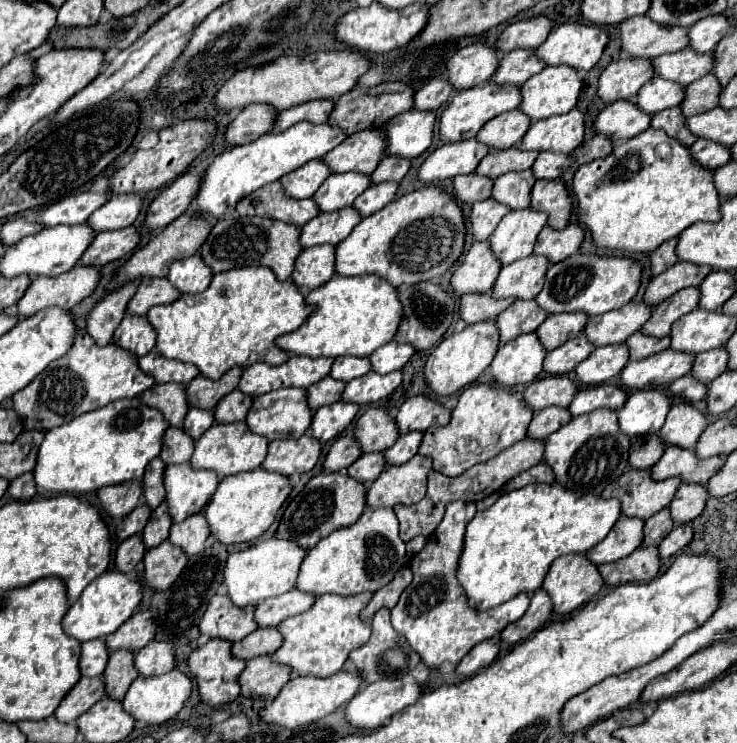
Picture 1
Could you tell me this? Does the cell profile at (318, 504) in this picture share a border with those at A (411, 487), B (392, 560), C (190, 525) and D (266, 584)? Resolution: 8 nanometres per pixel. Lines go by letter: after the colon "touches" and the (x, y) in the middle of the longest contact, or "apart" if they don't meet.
A: touches (365, 496)
B: touches (337, 529)
C: apart
D: touches (292, 540)

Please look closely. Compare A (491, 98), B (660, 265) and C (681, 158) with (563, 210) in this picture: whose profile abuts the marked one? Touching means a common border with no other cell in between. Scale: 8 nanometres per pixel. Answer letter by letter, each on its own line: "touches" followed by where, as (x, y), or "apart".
A: apart
B: apart
C: touches (573, 199)

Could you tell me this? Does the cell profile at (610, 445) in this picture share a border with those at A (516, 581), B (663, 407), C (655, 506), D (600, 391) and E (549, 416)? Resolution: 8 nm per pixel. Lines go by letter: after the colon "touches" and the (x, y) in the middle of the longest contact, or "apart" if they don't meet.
A: touches (576, 491)
B: touches (621, 429)
C: touches (614, 479)
D: touches (595, 409)
E: touches (559, 428)

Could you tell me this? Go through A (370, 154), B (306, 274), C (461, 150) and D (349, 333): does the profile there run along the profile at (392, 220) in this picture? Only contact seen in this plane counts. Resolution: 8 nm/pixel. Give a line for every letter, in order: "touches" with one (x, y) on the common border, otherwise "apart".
A: apart
B: touches (334, 260)
C: touches (429, 184)
D: touches (367, 274)

